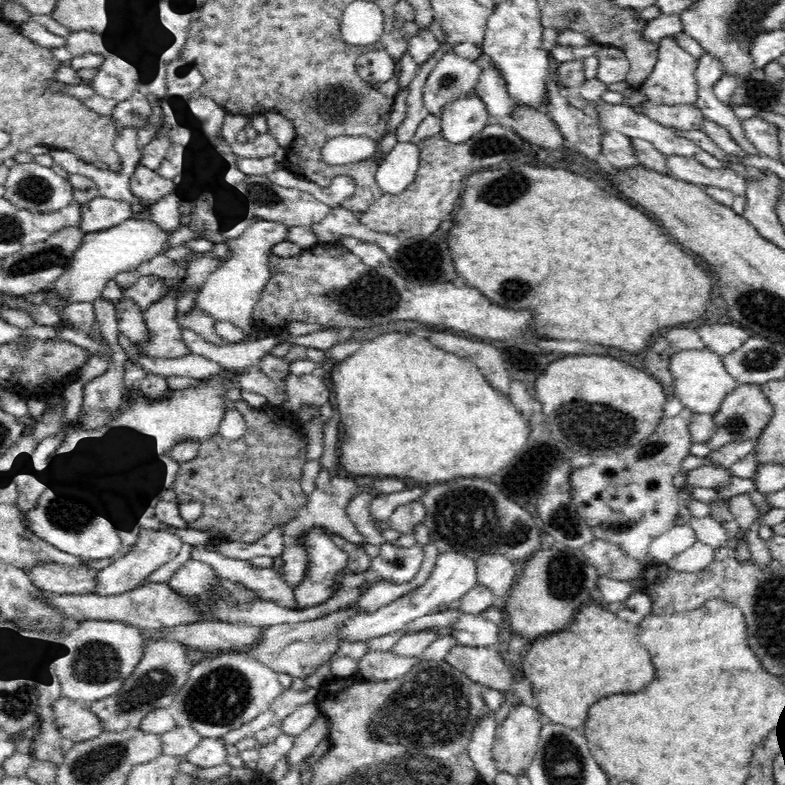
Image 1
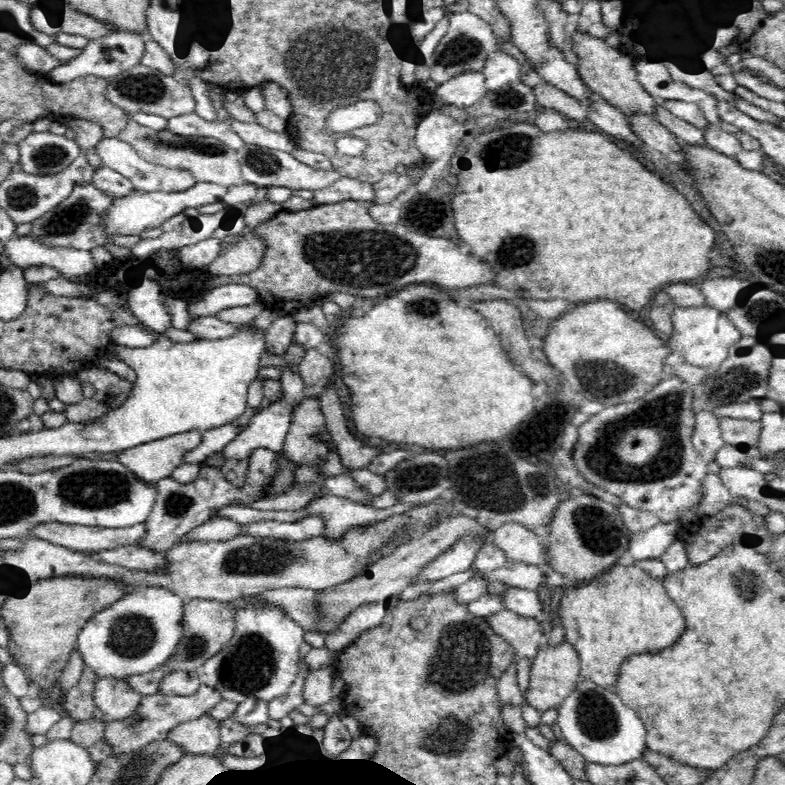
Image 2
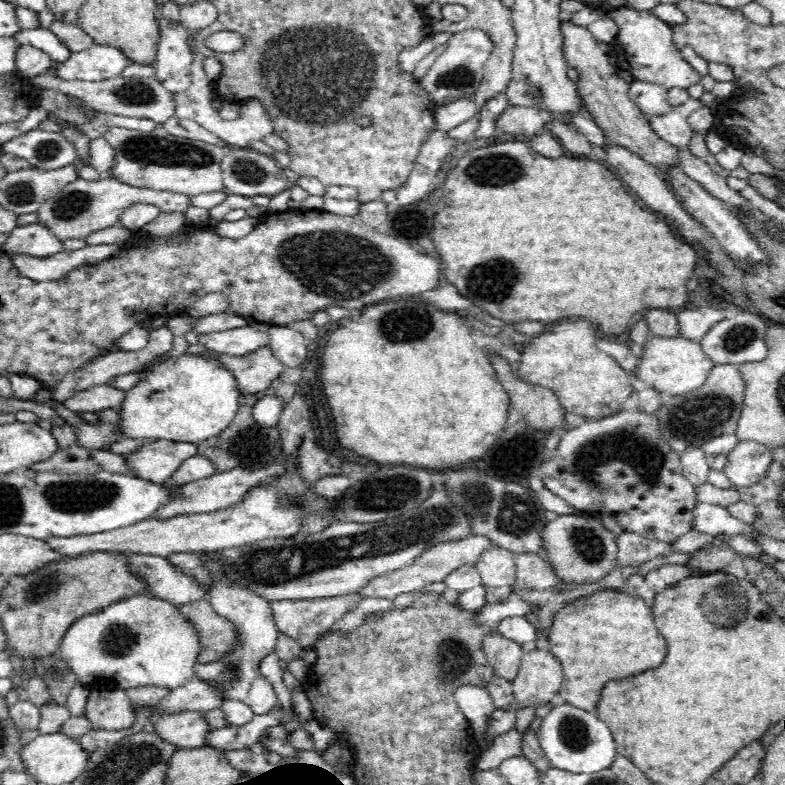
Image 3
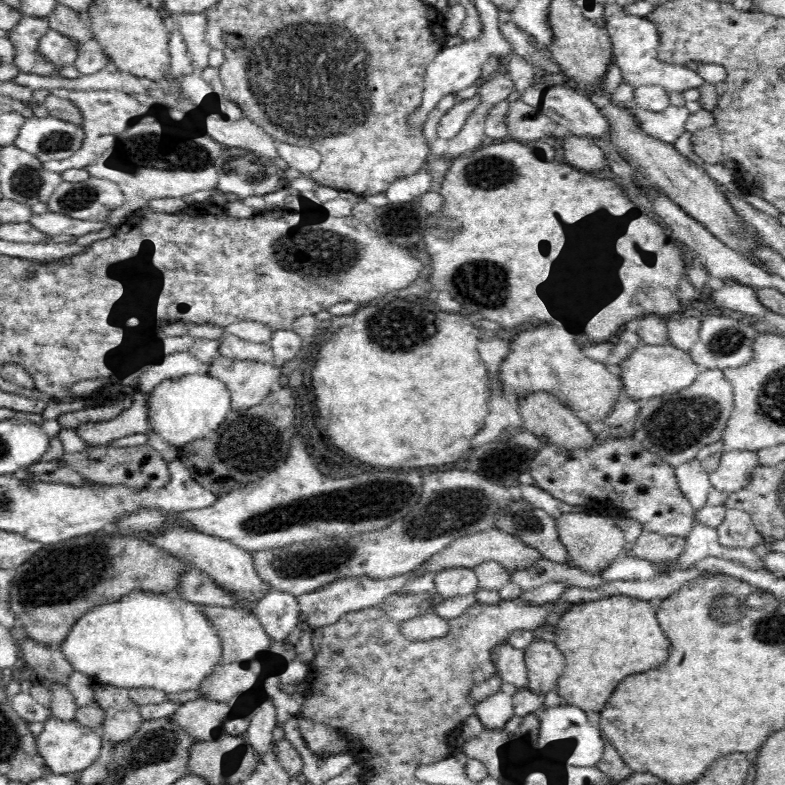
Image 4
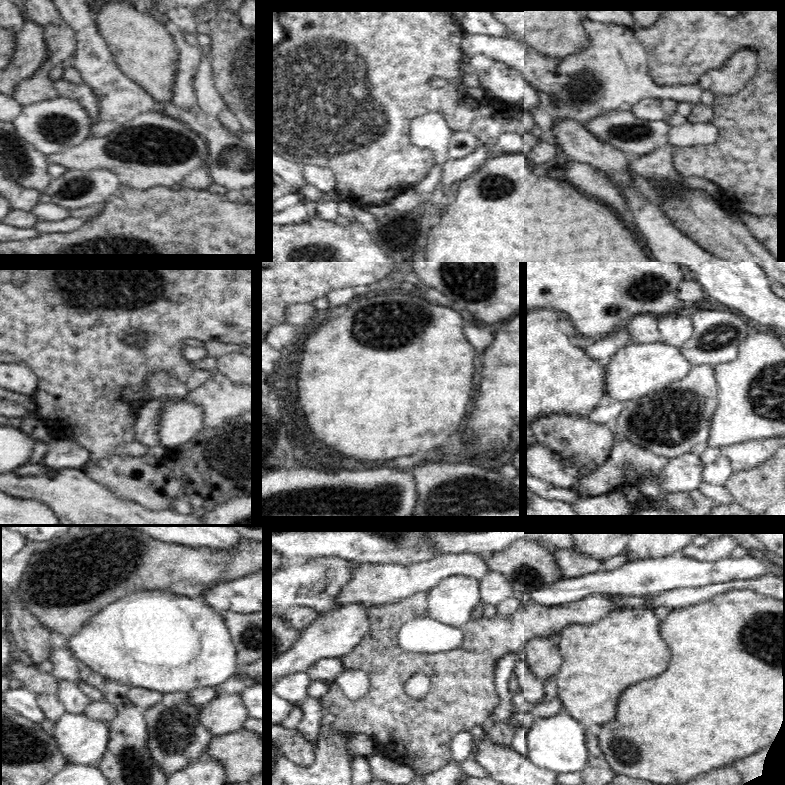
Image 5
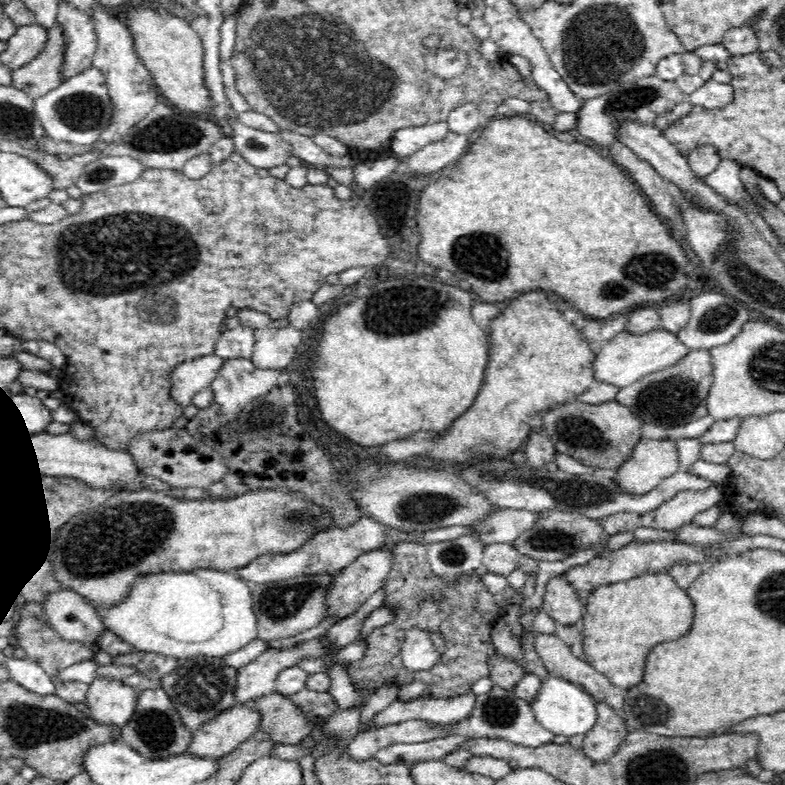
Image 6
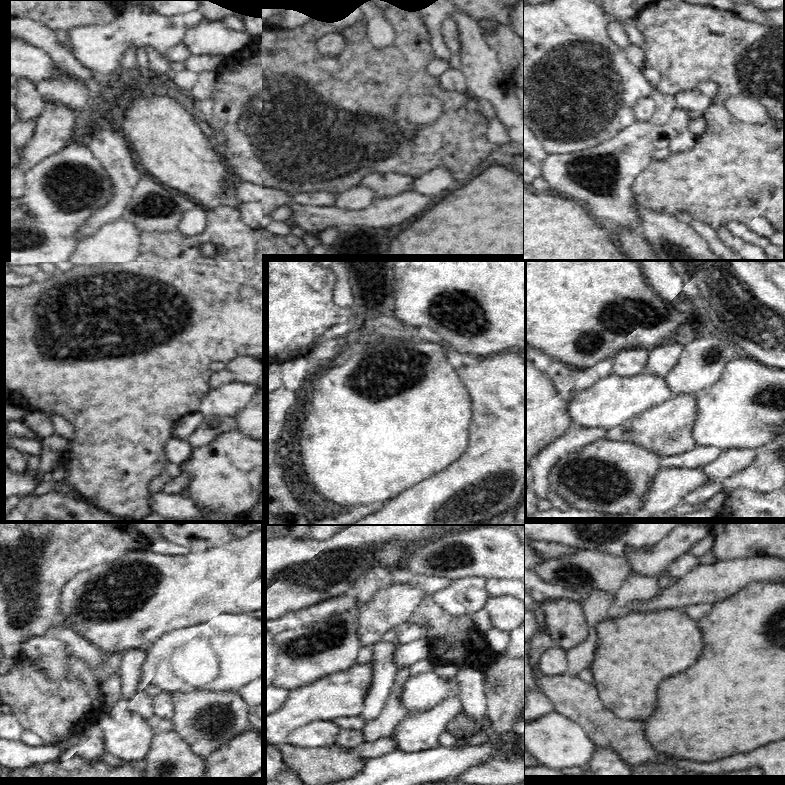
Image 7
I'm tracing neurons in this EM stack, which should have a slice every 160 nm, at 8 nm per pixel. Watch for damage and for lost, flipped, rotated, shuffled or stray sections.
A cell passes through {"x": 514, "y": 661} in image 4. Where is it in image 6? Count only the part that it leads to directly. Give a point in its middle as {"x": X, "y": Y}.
{"x": 557, "y": 656}

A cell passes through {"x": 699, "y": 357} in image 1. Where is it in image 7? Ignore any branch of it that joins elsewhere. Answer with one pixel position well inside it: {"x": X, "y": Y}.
{"x": 614, "y": 400}

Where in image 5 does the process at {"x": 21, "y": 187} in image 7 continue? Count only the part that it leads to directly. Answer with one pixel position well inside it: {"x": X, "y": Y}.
{"x": 21, "y": 162}

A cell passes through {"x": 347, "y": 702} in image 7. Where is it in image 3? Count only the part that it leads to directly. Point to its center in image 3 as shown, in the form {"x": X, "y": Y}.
{"x": 183, "y": 730}

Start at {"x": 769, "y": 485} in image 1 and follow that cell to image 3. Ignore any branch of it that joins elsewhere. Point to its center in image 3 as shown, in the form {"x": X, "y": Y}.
{"x": 746, "y": 465}

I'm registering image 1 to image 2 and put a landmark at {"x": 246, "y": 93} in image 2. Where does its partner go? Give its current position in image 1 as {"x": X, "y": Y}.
{"x": 240, "y": 125}

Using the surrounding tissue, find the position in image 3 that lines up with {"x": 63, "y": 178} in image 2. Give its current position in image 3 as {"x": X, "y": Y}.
{"x": 55, "y": 183}

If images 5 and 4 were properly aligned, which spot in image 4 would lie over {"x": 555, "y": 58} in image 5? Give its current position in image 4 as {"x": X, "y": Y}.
{"x": 564, "y": 48}

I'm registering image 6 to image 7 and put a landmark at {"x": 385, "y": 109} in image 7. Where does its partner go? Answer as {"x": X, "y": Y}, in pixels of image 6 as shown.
{"x": 410, "y": 59}

